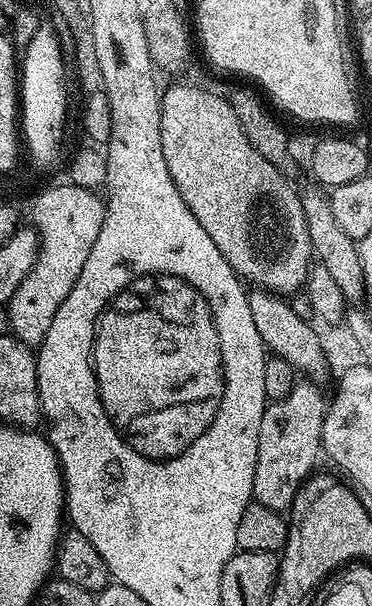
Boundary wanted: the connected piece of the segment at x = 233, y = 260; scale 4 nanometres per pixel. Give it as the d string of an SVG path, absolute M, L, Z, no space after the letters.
M171 85L168 89L164 88L162 90L161 100L163 102L163 110L161 111L161 147L165 151L165 167L169 167L169 175L173 175L173 183L177 187L177 191L181 195L181 199L185 199L189 211L193 211L197 223L201 223L201 227L205 227L209 239L213 239L213 243L217 243L217 251L221 251L221 255L225 255L229 267L233 267L235 274L248 286L266 289L272 295L294 295L300 292L307 284L307 273L313 264L313 252L300 194L295 194L294 187L283 178L283 173L279 170L280 166L256 149L254 142L247 137L247 130L239 121L238 115L236 115L230 100L226 96L224 98L218 97L217 94L210 93L209 90L202 89L199 85Z

